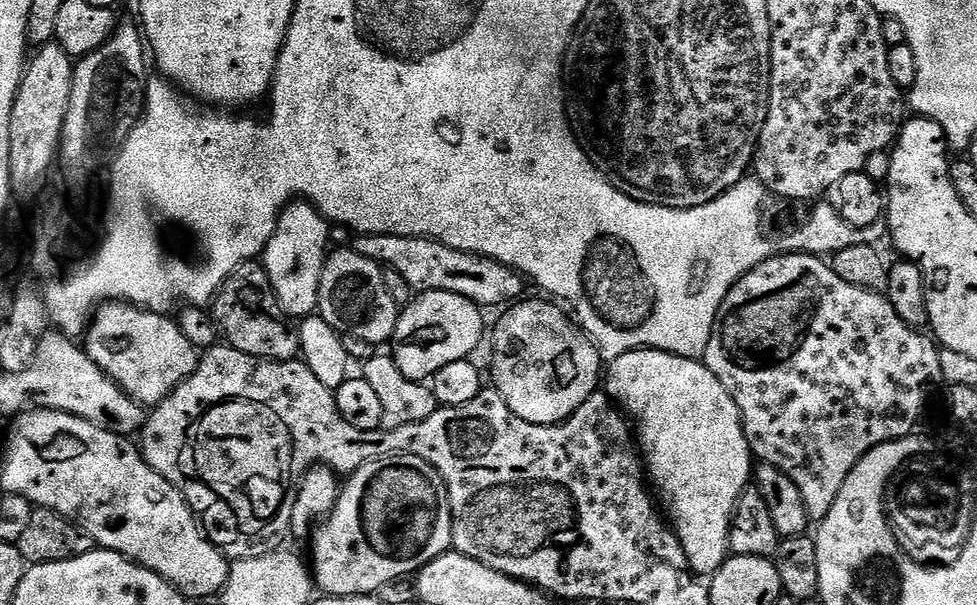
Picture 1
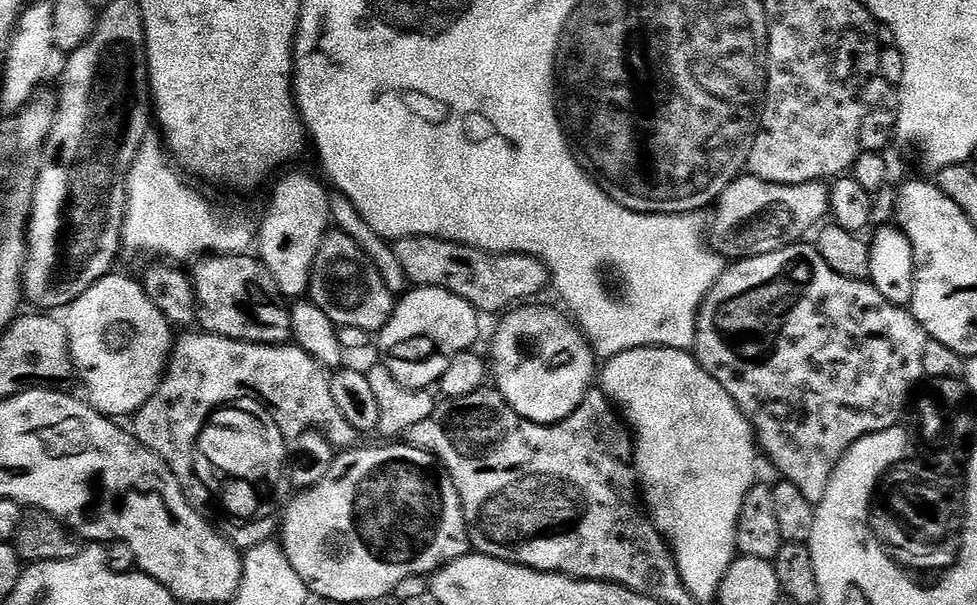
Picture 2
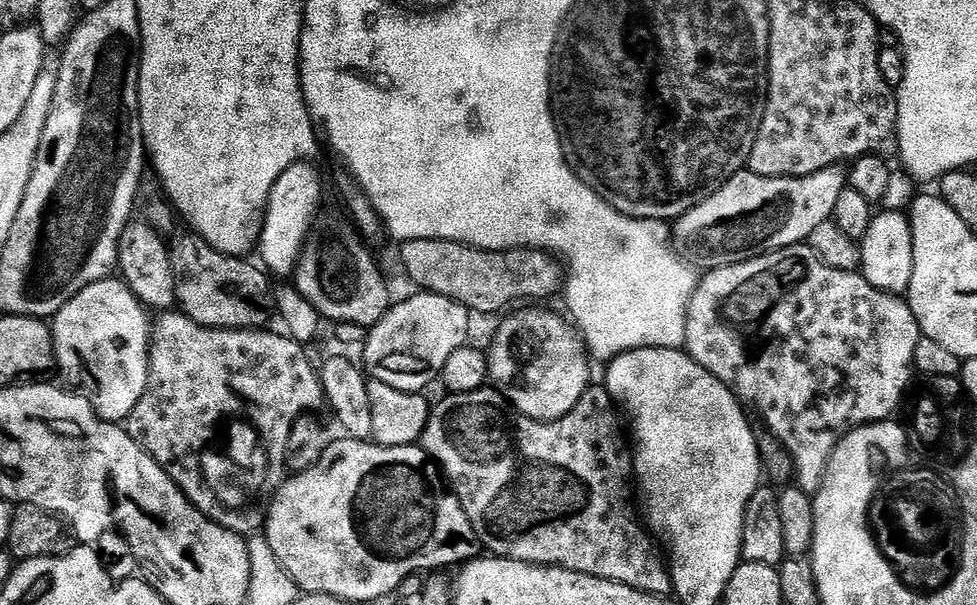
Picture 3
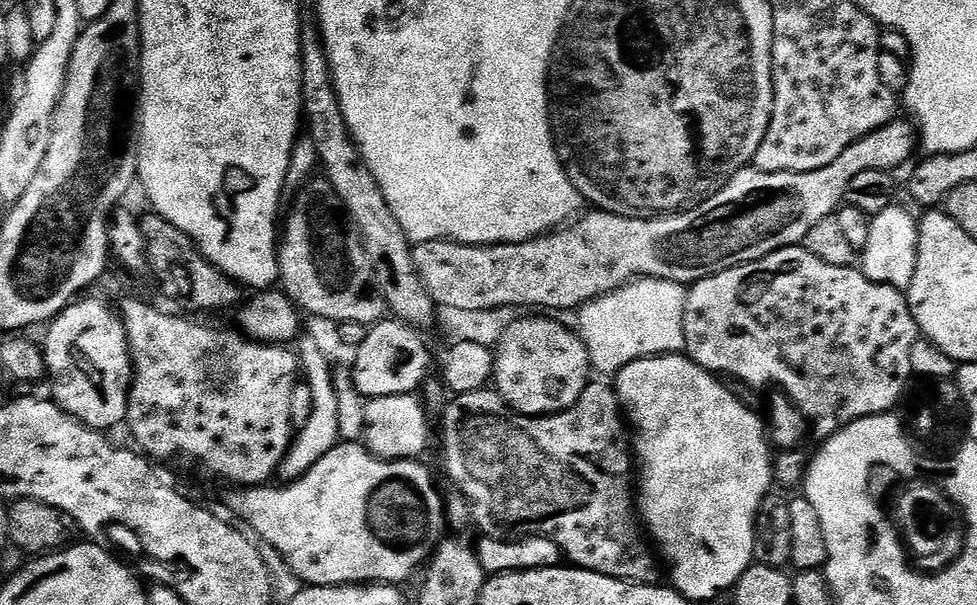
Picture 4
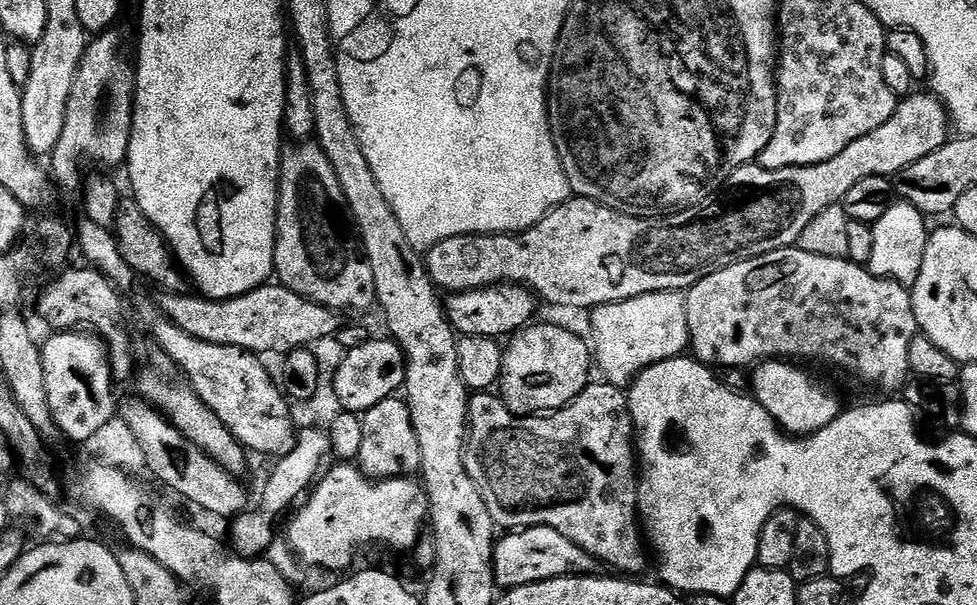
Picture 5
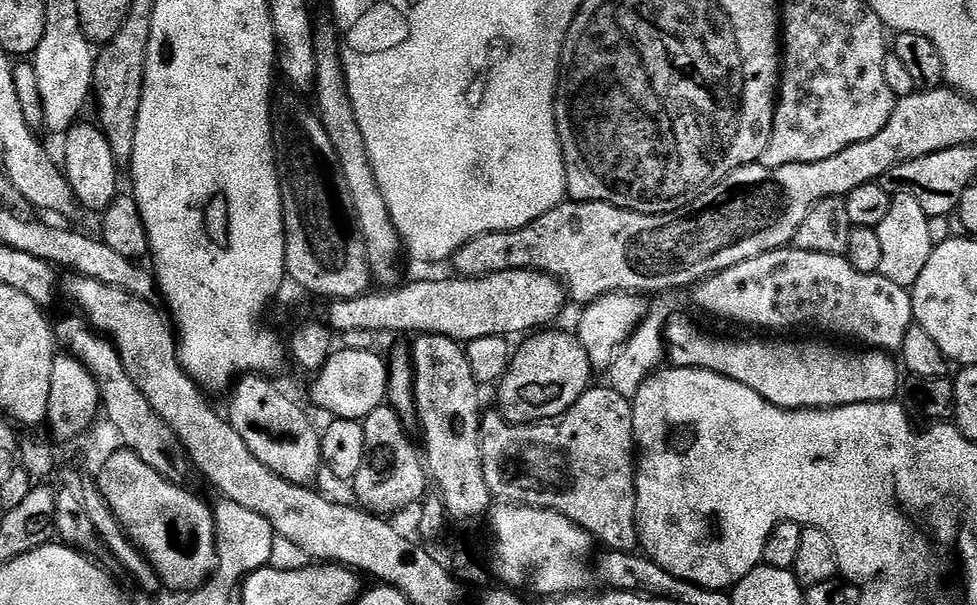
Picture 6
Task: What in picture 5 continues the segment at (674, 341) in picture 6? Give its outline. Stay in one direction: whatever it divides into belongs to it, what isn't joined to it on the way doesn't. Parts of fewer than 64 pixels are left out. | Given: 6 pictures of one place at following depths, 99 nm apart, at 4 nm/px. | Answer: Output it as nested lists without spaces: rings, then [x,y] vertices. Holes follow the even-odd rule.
[[[765,360],[753,367],[751,395],[774,418],[776,427],[792,438],[807,438],[840,417],[842,405],[820,380],[787,360]]]

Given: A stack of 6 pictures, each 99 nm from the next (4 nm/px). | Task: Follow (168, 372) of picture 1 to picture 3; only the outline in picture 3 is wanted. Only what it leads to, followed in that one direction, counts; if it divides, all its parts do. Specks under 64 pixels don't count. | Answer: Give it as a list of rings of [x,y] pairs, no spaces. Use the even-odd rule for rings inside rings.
[[[109,278],[86,286],[51,321],[56,368],[64,375],[63,383],[87,398],[102,420],[127,421],[146,390],[150,339],[147,315],[123,280]]]

